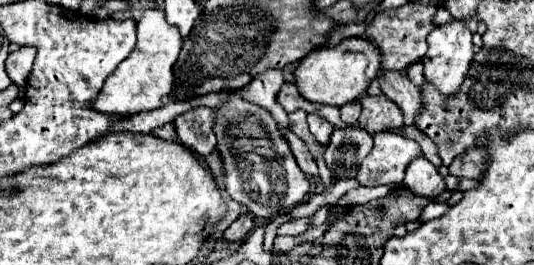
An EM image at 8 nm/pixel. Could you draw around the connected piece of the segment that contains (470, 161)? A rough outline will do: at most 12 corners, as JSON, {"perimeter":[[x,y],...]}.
{"perimeter":[[468,148],[448,166],[456,178],[478,180],[486,168],[484,148]]}

